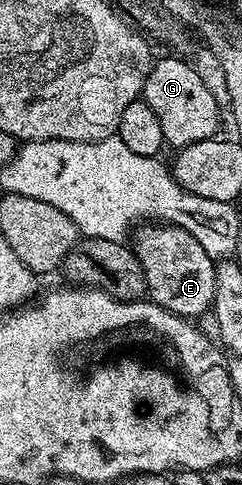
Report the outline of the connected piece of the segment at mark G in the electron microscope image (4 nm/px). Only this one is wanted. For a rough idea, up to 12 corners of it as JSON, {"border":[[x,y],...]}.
{"border":[[179,56],[152,65],[141,98],[164,143],[214,138],[219,102]]}

